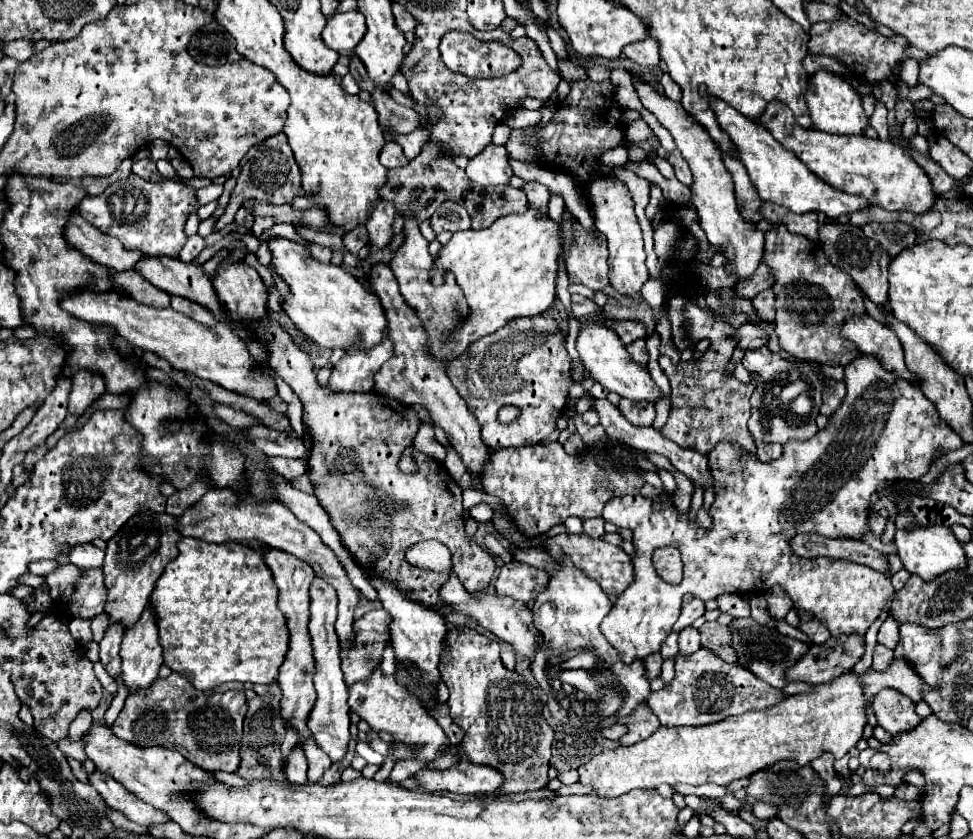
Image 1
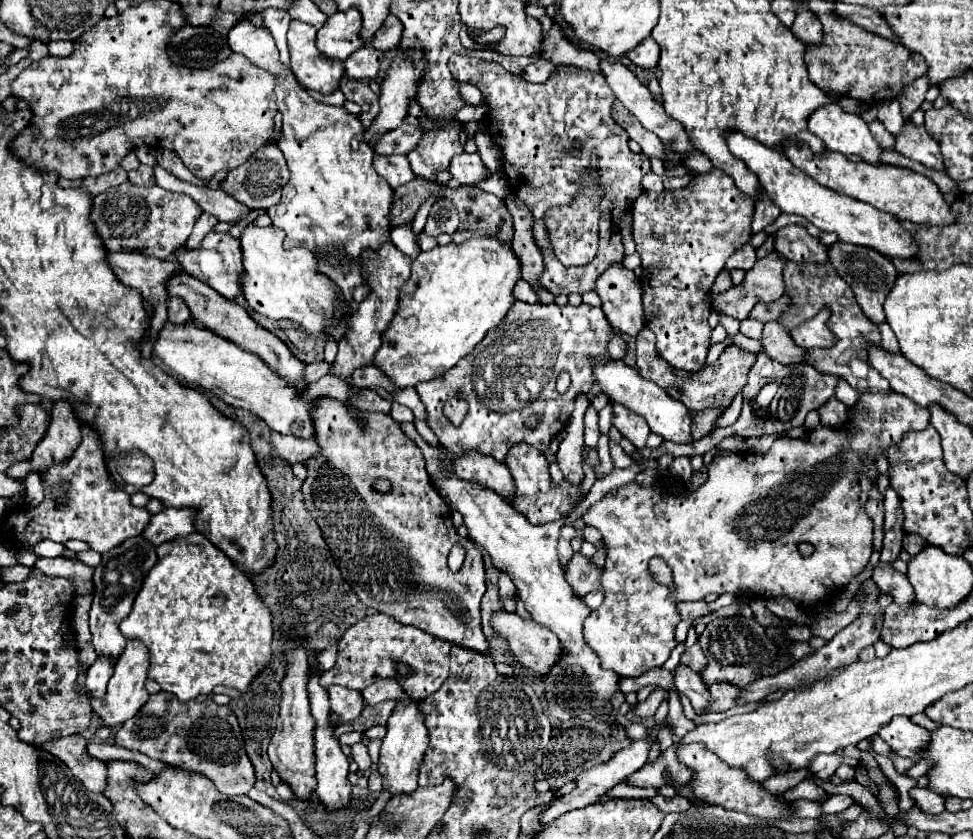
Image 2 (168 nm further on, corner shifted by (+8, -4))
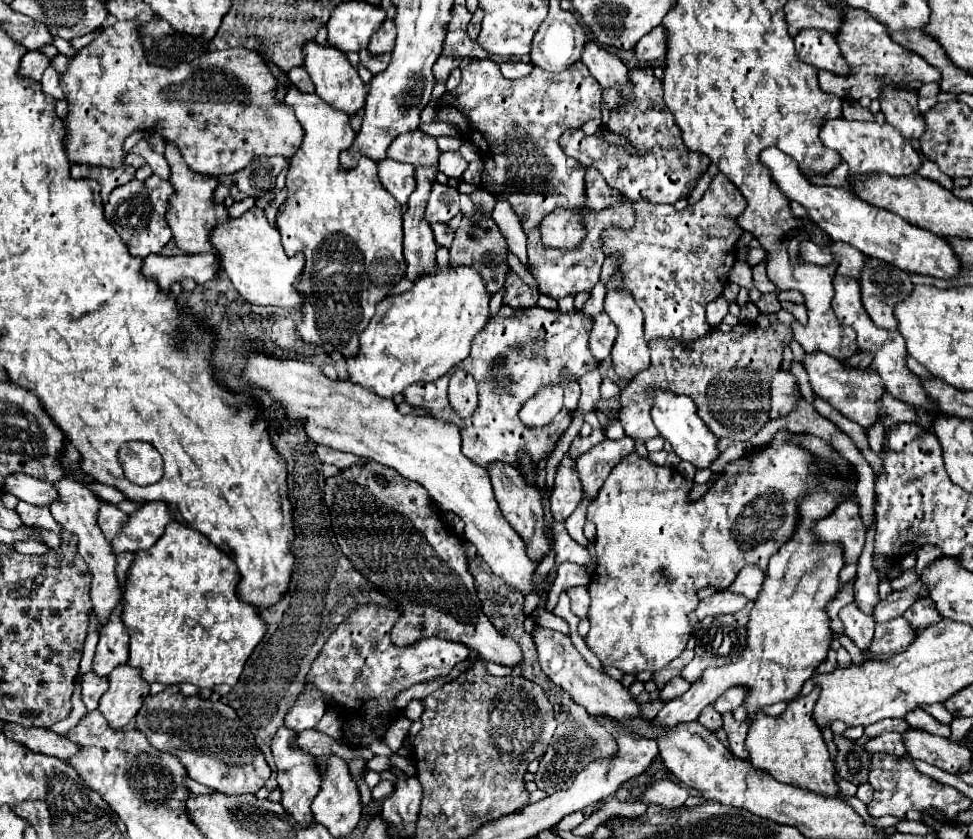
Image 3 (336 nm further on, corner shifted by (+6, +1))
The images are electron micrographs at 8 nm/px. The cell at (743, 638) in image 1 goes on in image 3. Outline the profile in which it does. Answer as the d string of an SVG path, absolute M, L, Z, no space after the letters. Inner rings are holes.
M716 615L710 625L698 629L696 657L682 669L682 677L694 683L708 667L722 667L730 661L738 661L742 649L746 649L746 627L738 625L732 615Z

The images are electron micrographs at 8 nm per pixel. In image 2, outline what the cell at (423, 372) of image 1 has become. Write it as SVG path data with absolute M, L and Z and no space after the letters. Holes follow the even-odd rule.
M476 452L464 454L462 458L456 458L452 454L452 460L456 460L456 472L460 474L460 478L488 486L506 502L514 500L514 480L504 462L496 462L492 456L482 456Z

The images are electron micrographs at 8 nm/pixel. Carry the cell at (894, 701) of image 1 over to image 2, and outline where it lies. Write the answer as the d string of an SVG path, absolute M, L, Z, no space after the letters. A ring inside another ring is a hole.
M894 718L884 730L878 734L898 756L910 758L918 762L922 758L922 750L928 746L930 732L922 726L910 722L910 718Z

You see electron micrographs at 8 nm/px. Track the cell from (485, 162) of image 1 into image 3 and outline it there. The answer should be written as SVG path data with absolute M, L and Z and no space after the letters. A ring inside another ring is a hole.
M460 151L440 153L438 169L440 169L446 177L462 177L462 173L466 171L466 167L468 167L468 161L460 155Z

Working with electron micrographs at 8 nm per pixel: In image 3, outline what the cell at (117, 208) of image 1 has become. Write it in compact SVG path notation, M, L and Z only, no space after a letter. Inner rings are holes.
M152 175L146 181L132 179L126 185L114 189L114 193L110 193L108 203L104 205L104 215L106 221L116 229L116 233L128 245L130 255L144 259L150 253L160 253L162 247L172 239L172 231L166 221L172 195L174 195L174 187L156 175Z

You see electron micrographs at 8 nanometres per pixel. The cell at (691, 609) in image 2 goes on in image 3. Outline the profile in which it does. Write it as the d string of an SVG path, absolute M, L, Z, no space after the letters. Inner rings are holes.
M718 591L712 597L706 597L698 603L695 614L698 618L696 630L700 629L701 621L706 615L724 615L724 613L738 613L746 607L746 597L734 595L730 591Z

